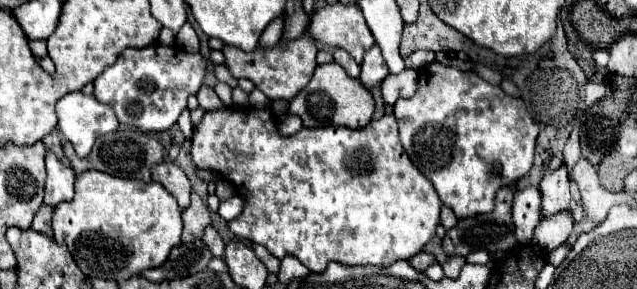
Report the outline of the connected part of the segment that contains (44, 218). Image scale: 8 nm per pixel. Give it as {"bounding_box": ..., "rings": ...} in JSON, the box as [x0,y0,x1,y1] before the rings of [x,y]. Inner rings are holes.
{"bounding_box":[32,205,54,237],"rings":[[[42,205],[32,221],[32,229],[38,233],[44,233],[46,237],[52,237],[52,213],[54,213],[54,207]]]}

